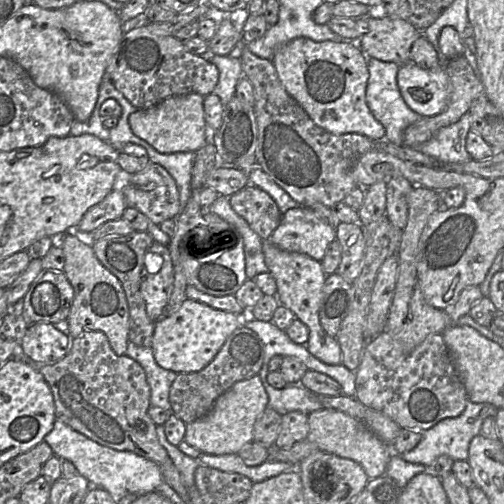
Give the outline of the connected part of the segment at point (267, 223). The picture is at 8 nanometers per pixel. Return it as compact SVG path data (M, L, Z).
M249 184L231 195L233 210L242 217L262 240L268 240L279 226L282 214L271 196L262 189Z

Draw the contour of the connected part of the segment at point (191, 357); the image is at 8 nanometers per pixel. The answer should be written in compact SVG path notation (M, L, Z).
M186 299L179 310L155 322L152 350L159 366L177 374L199 372L218 354L227 338L239 328L237 314Z

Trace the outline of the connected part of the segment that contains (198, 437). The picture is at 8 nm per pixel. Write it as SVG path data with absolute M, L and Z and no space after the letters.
M258 375L239 381L217 398L205 416L186 425L184 441L203 454L214 456L238 454L246 444L253 441L254 425L267 407L268 396Z

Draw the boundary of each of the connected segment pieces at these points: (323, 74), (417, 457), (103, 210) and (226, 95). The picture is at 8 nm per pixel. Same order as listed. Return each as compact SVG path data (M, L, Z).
M299 37L280 46L271 61L286 91L304 108L316 125L333 134L357 133L374 142L386 140L384 126L373 116L366 102L368 57L358 46L357 41L316 42Z
M467 401L463 413L455 418L447 418L430 429L422 432L422 439L418 445L403 454L401 458L409 463L424 465L432 469L436 459L441 455L449 456L453 461L465 461L468 459L468 452L471 440L481 433L484 420L487 417L495 417L498 408L490 403L473 403Z
M112 190L103 201L85 213L78 226L78 231L82 234L91 234L104 223L123 218L126 208L123 190Z
M210 50L200 56L215 64L219 70L219 80L213 93L220 97L222 106L225 108L235 96L237 83L243 76L242 61L230 55L214 54Z

